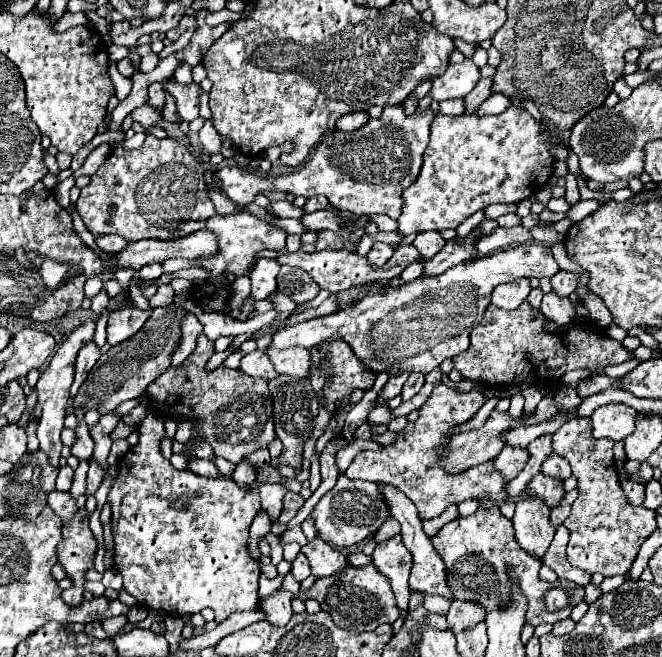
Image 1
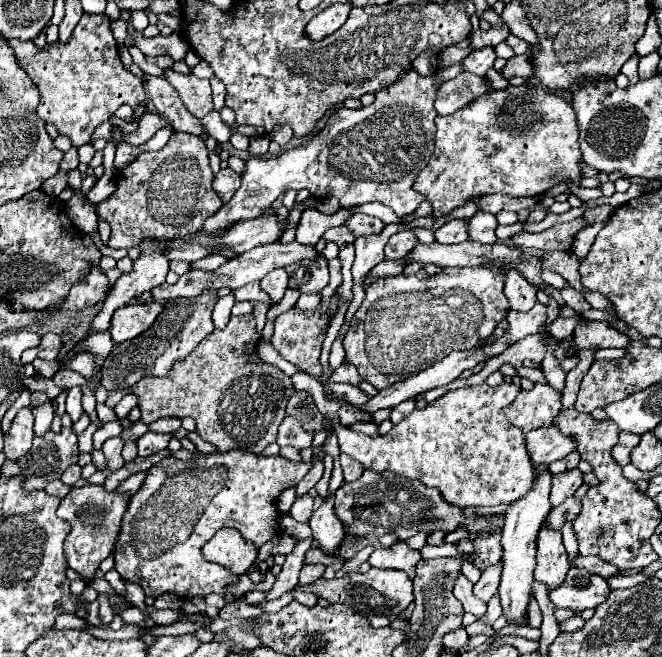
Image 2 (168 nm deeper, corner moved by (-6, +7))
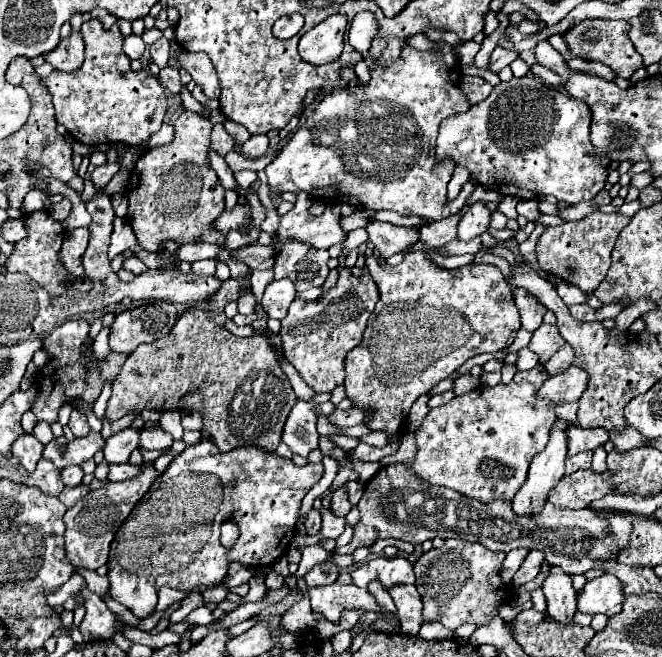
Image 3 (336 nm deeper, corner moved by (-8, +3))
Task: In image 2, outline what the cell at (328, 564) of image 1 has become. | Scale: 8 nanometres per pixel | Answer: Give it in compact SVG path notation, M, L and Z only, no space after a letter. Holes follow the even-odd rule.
M330 494L312 514L310 518L310 528L314 532L312 538L320 542L320 548L324 552L338 552L338 546L344 538L344 526L338 520L334 512L334 494Z

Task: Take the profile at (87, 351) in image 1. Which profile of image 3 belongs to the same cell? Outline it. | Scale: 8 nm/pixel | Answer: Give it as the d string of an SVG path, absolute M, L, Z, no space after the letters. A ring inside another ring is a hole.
M72 410L72 416L70 416L68 426L74 432L74 436L86 436L90 432L88 422L86 422L86 416L80 410Z

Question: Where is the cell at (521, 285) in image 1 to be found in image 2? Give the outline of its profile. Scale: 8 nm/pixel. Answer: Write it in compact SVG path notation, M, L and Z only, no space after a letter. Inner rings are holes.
M510 272L506 276L506 286L504 286L504 294L510 302L512 310L518 312L528 312L534 304L536 304L536 288L530 286L518 272Z

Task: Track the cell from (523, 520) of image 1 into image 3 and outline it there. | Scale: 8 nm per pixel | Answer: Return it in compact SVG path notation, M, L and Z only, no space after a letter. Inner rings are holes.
M550 566L542 590L548 600L548 616L556 622L572 622L576 612L576 590L572 588L572 576L558 566Z

